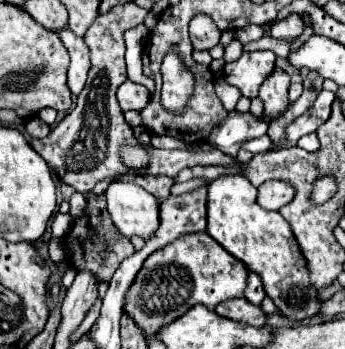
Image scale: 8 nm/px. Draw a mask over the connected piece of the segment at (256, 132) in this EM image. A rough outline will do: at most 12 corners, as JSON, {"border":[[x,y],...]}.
{"border":[[229,112],[205,142],[235,158],[241,144],[267,134],[269,122]]}

